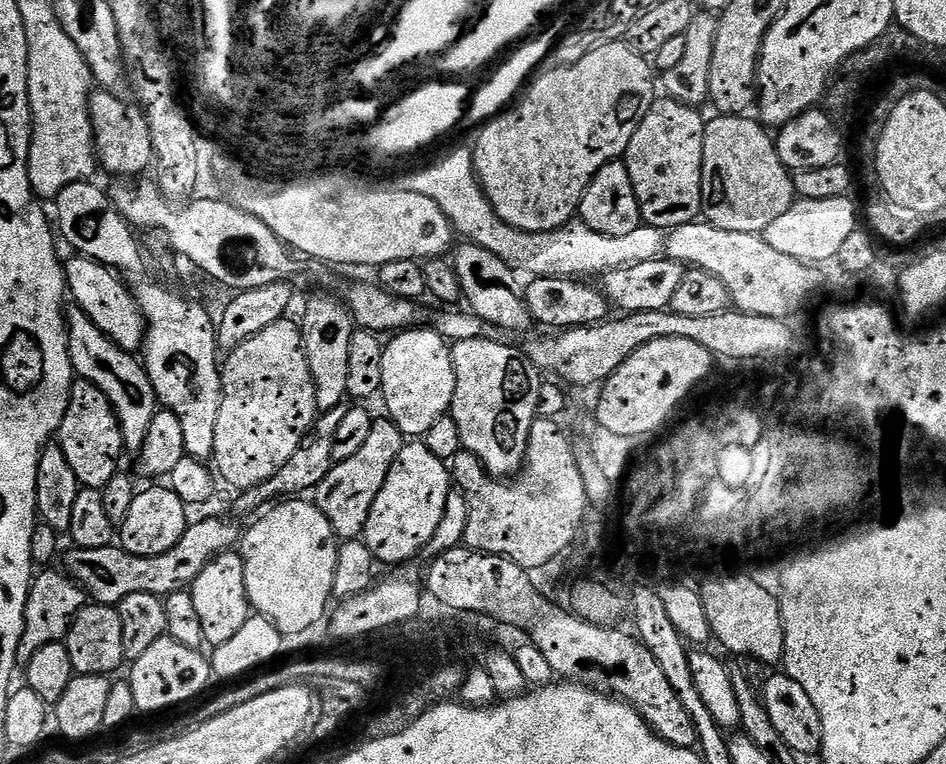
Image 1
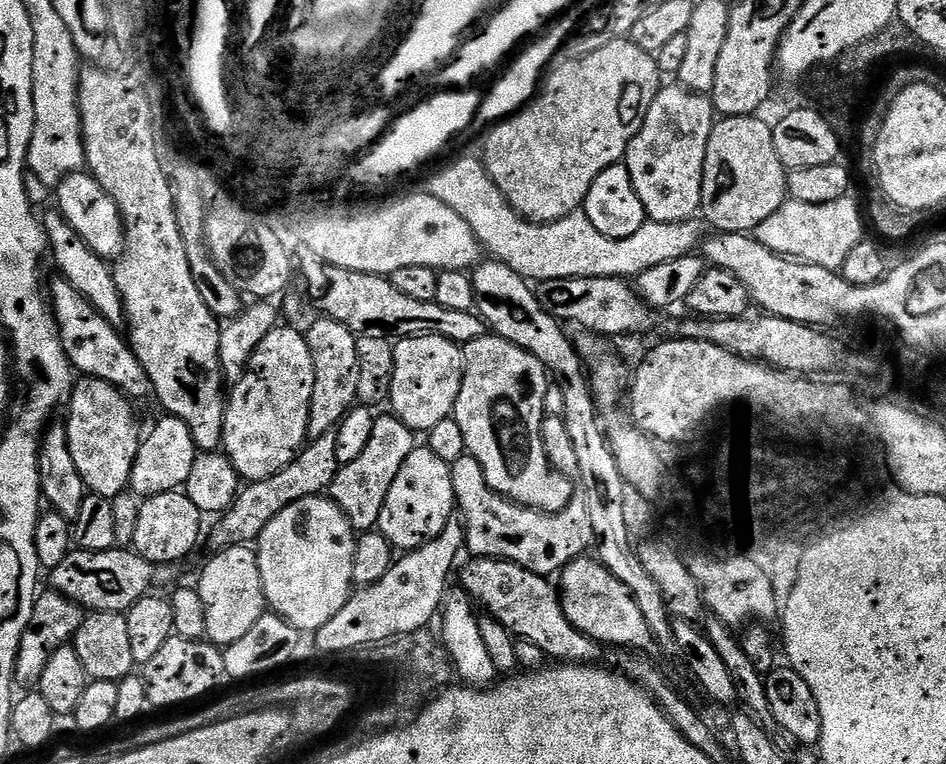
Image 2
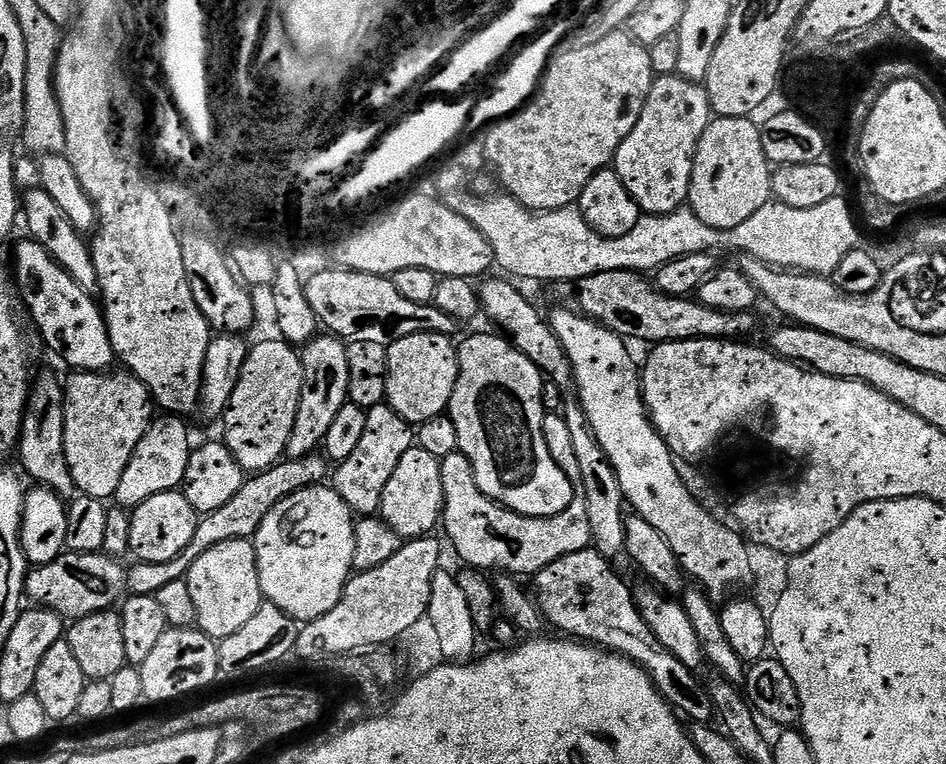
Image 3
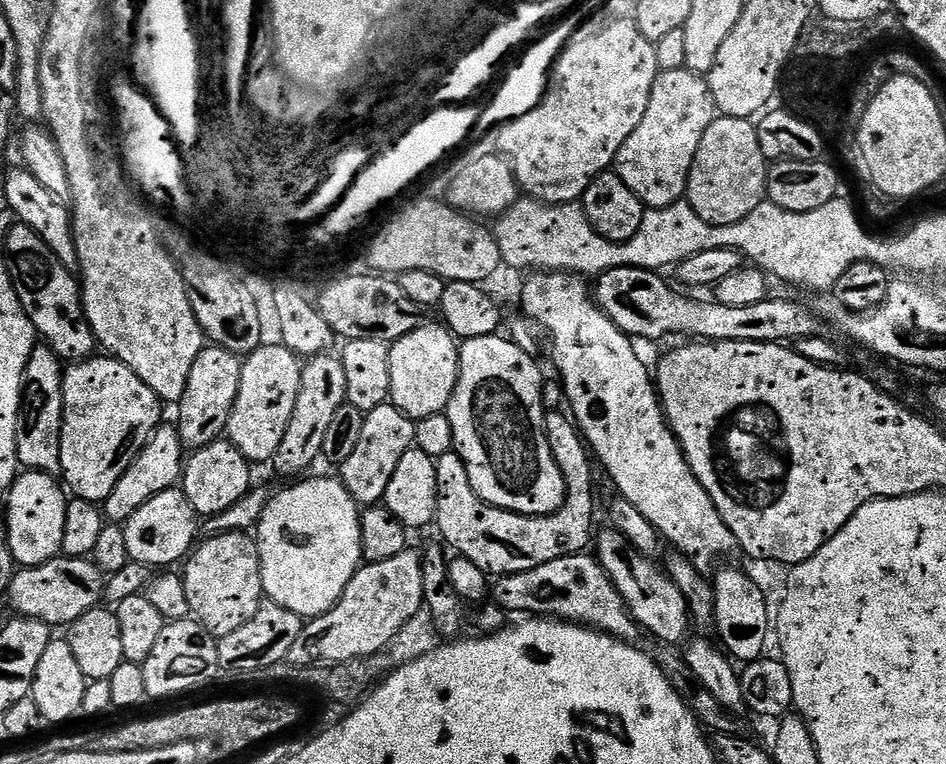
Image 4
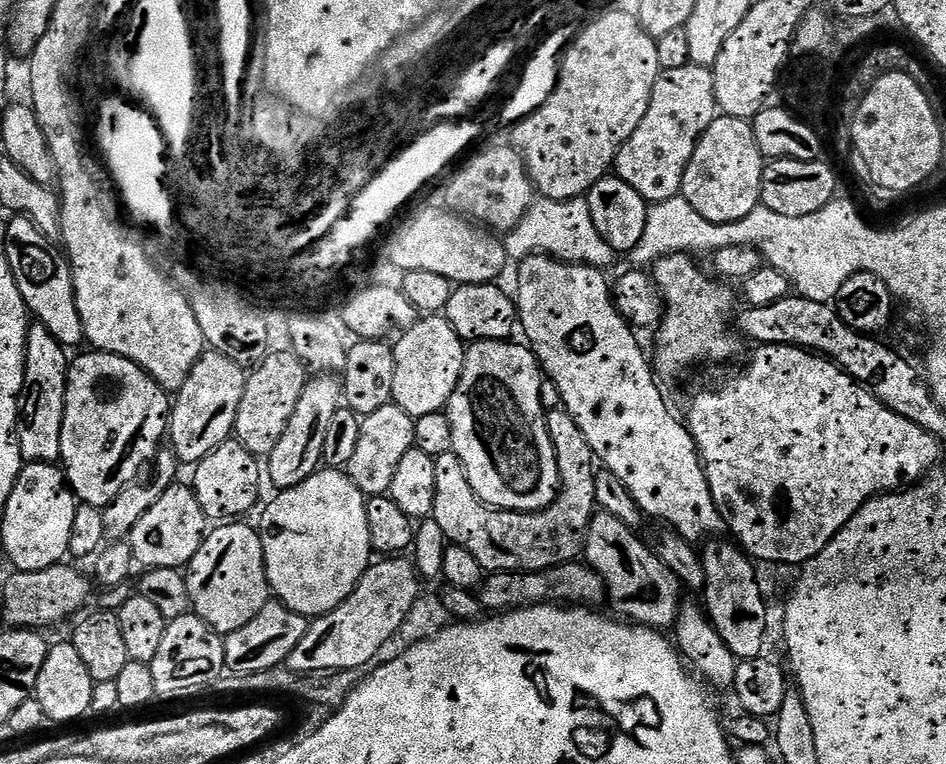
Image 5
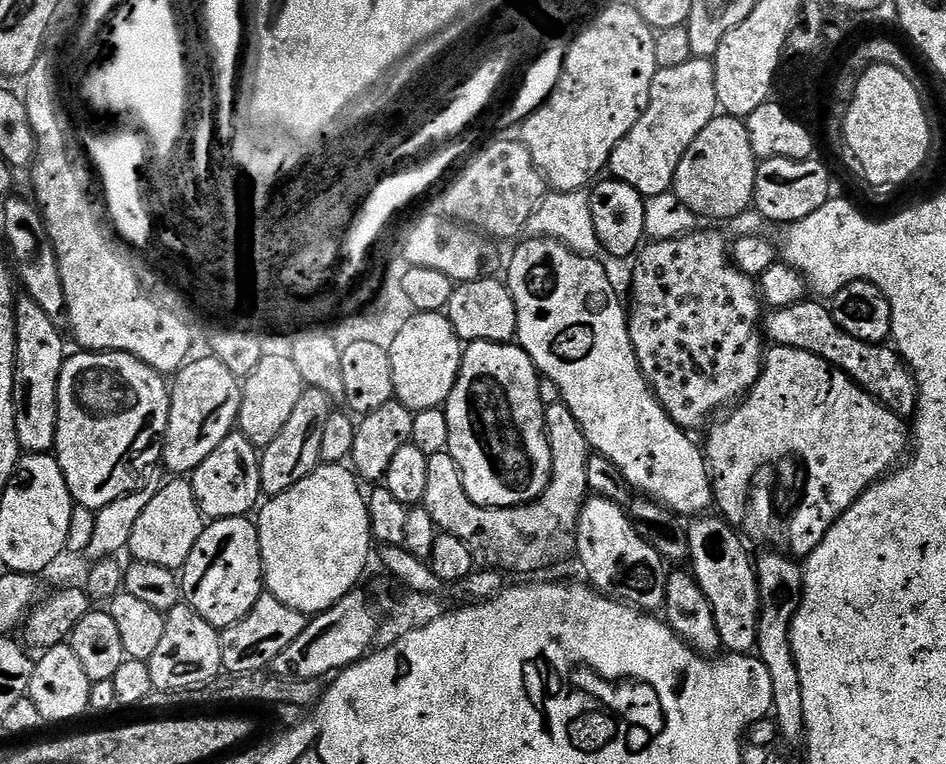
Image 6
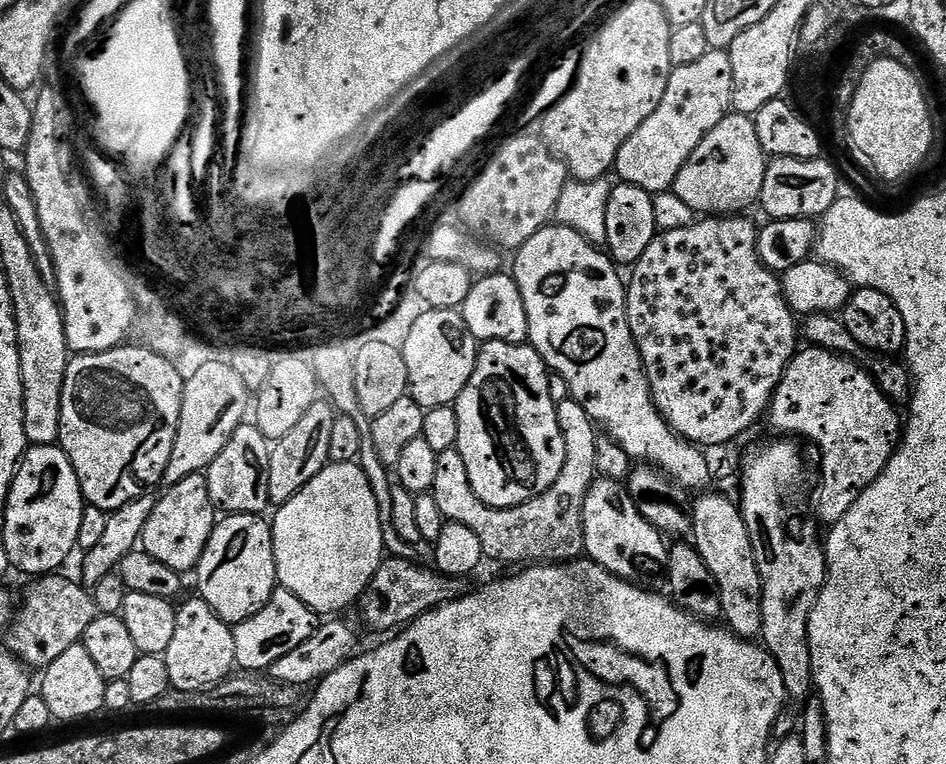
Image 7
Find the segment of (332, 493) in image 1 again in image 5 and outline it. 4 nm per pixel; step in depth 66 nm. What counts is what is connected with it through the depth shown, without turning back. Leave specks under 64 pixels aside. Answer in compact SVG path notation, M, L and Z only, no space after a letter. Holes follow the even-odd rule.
M393 403L382 406L382 410L374 410L374 414L361 419L358 446L346 471L365 498L391 493L394 473L398 471L403 456L414 446L415 425L414 417Z

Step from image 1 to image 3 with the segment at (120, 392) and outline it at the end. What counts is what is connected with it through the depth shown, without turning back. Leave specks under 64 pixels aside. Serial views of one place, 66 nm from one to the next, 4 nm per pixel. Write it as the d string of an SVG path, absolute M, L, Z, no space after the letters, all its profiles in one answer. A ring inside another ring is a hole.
M23 239L16 244L14 288L22 304L24 299L45 346L54 355L61 356L69 364L69 369L81 372L111 369L116 352L112 349L101 305L94 299L93 293L82 290L82 286L78 286L78 282L74 282L62 266L58 266L58 262L38 241Z

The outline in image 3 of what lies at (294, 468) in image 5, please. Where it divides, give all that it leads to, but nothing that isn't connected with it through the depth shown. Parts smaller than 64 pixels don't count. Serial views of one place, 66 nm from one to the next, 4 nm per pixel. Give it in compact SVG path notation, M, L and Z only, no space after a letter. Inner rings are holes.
M320 334L308 341L302 348L304 361L304 385L302 398L298 402L298 414L294 418L294 430L286 453L289 461L311 457L323 445L326 434L333 424L338 410L349 403L350 362L345 341L339 336Z

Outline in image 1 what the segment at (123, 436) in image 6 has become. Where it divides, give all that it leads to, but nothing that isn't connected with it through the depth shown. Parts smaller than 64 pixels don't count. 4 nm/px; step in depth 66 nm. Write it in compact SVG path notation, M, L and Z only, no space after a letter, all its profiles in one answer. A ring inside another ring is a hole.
M77 379L73 383L72 397L60 423L58 447L64 451L70 470L74 470L84 488L102 490L121 467L120 455L125 455L126 449L116 412L106 394L89 380Z

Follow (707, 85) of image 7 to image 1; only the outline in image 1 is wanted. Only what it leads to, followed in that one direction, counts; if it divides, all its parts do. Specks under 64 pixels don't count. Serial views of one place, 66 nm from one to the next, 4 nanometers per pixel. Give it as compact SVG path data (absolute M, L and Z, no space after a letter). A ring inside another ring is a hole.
M671 98L653 99L650 110L642 118L642 122L638 126L638 130L634 130L634 138L630 138L630 146L625 150L622 163L626 166L626 170L630 174L630 182L634 188L634 194L638 198L638 206L640 207L640 219L649 228L658 228L661 230L671 230L678 226L686 226L693 223L701 215L702 209L700 207L700 187L702 186L702 146L704 145L704 125L706 123L705 117L700 117L702 114L700 108L691 108L682 102Z

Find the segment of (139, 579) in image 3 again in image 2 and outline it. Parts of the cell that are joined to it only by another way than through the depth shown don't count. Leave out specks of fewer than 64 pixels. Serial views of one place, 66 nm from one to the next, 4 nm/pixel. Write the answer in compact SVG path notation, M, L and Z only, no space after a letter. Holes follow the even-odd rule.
M317 437L314 446L305 447L297 453L295 460L287 464L278 474L270 478L251 481L237 493L231 506L221 513L219 520L208 536L209 551L217 552L231 547L241 547L255 543L262 530L286 506L302 498L321 495L327 491L340 466L333 457L333 439Z

